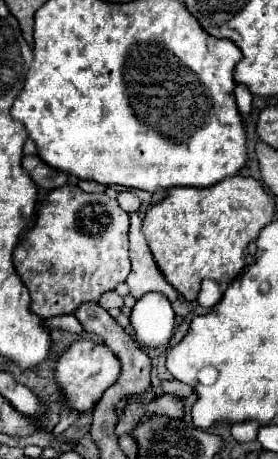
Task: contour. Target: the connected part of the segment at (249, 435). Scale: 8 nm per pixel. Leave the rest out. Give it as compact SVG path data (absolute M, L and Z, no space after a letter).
M241 422L241 424L233 424L231 426L231 434L237 442L251 442L257 438L257 430L259 430L259 422Z

